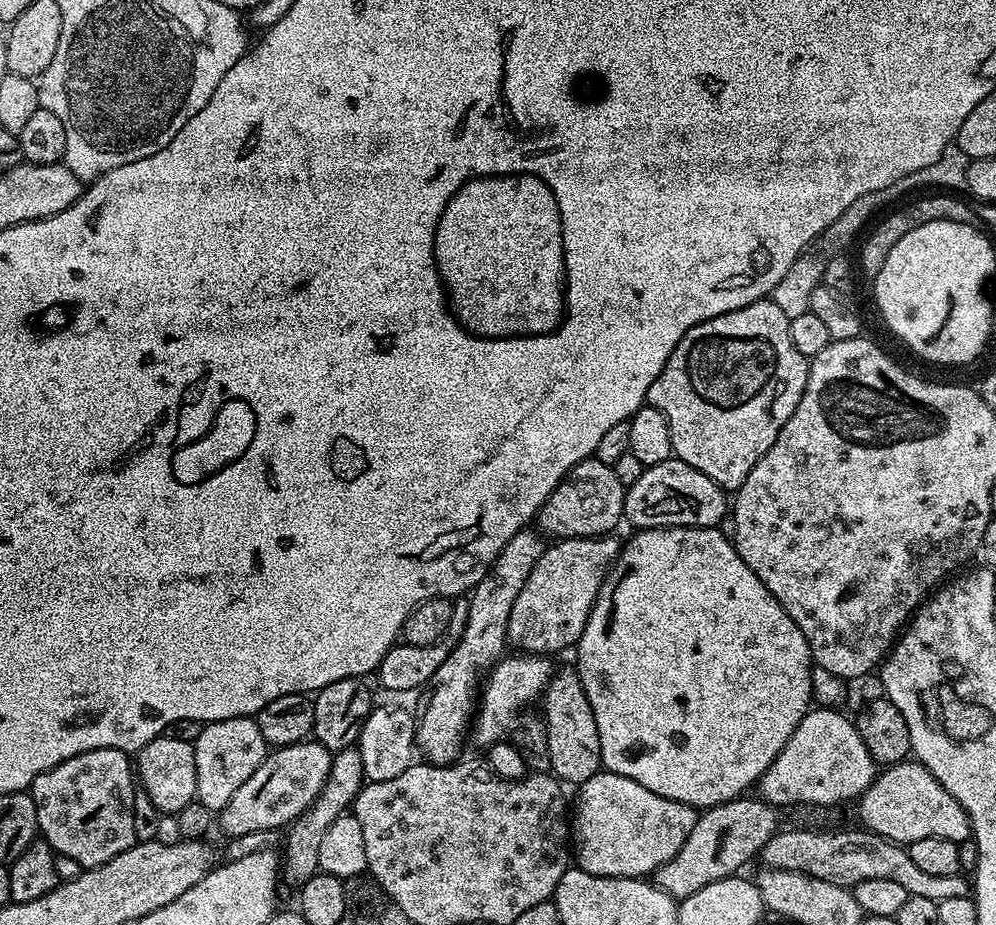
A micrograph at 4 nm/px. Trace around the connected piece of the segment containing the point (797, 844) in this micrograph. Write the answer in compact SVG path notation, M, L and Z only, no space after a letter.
M792 828L789 832L777 830L762 846L758 860L764 868L790 870L798 874L810 874L810 878L822 878L822 882L834 882L834 886L852 890L867 880L898 882L909 896L930 898L937 902L946 898L962 898L969 895L970 884L963 875L930 874L921 870L910 858L907 847L887 840L874 832L810 832L806 828Z

